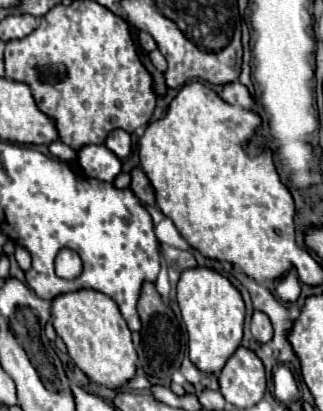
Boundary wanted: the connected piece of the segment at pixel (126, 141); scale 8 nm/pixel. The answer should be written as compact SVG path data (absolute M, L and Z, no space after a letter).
M121 129L111 131L111 133L109 133L109 139L105 141L105 145L107 145L119 159L123 159L123 157L127 157L129 151L131 151L131 135L129 135L127 131L121 131Z

